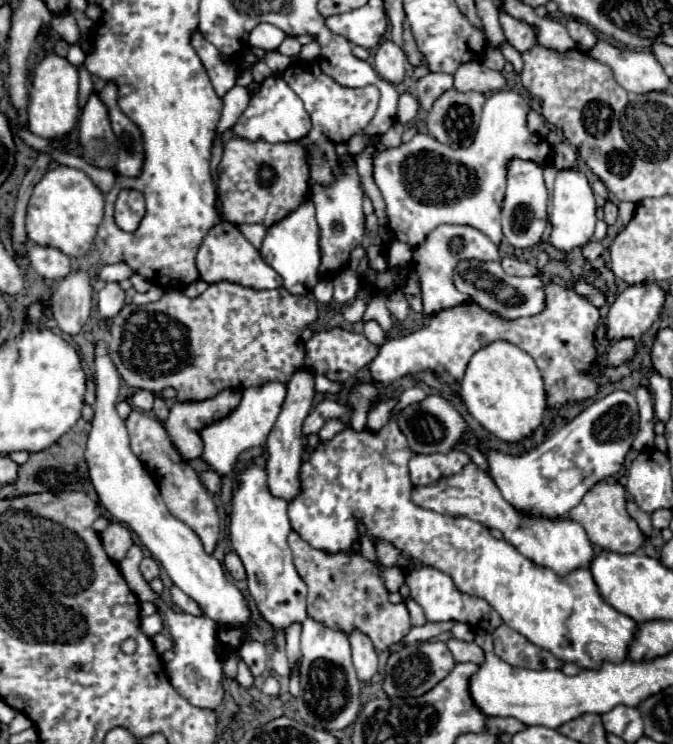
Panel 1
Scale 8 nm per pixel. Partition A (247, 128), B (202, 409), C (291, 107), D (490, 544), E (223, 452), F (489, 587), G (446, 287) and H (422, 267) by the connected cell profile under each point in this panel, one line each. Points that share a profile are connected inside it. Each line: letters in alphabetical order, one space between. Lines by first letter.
A C
B
D F
E
G H

